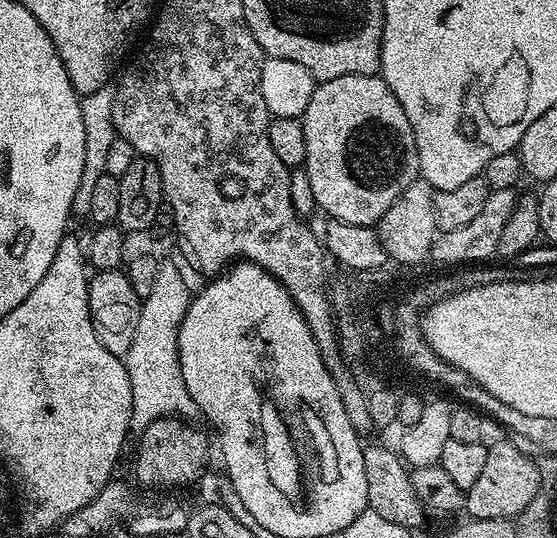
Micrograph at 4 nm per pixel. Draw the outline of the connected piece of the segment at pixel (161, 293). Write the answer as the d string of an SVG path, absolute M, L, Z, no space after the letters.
M170 258L163 259L156 270L156 278L152 282L152 290L141 297L142 309L140 322L136 322L136 334L132 337L132 346L128 346L128 354L124 363L128 370L128 382L132 386L132 418L131 433L140 434L152 422L163 416L186 414L194 408L192 394L188 394L188 386L184 386L184 378L180 374L180 358L178 357L178 335L180 322L188 310L192 295L180 272L176 270Z

